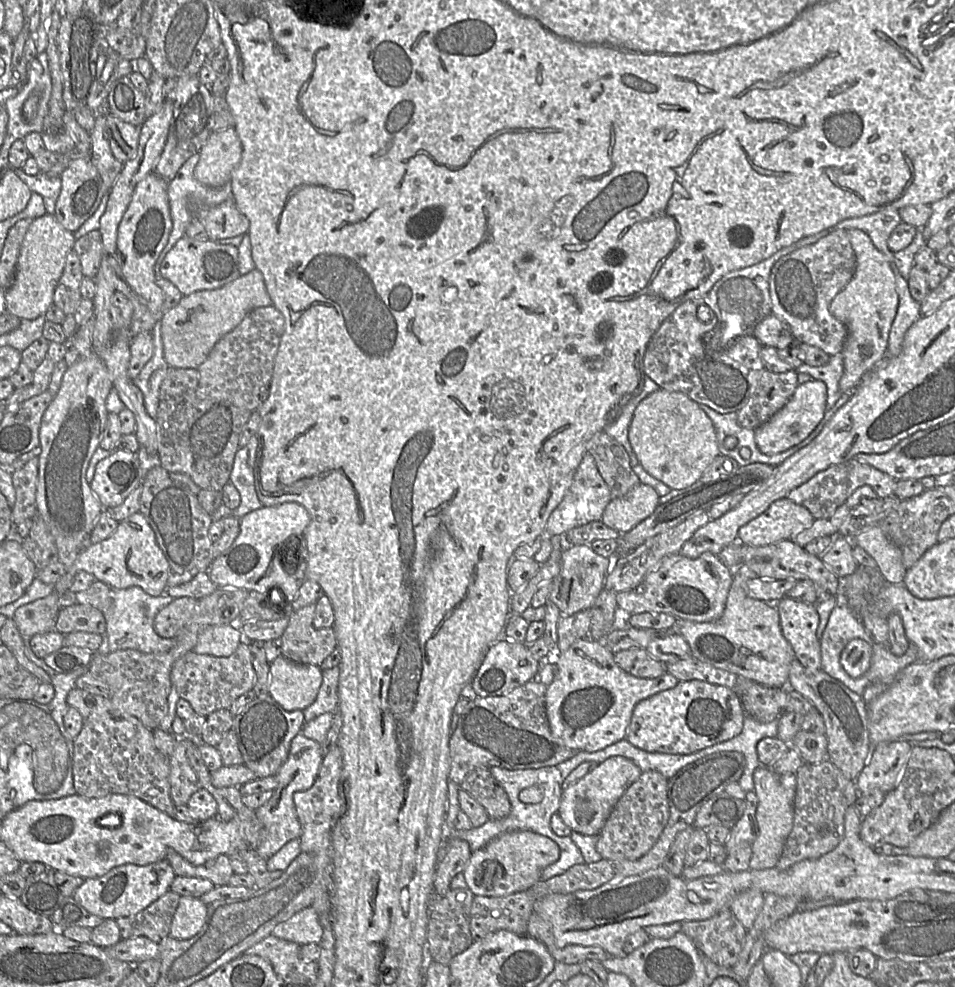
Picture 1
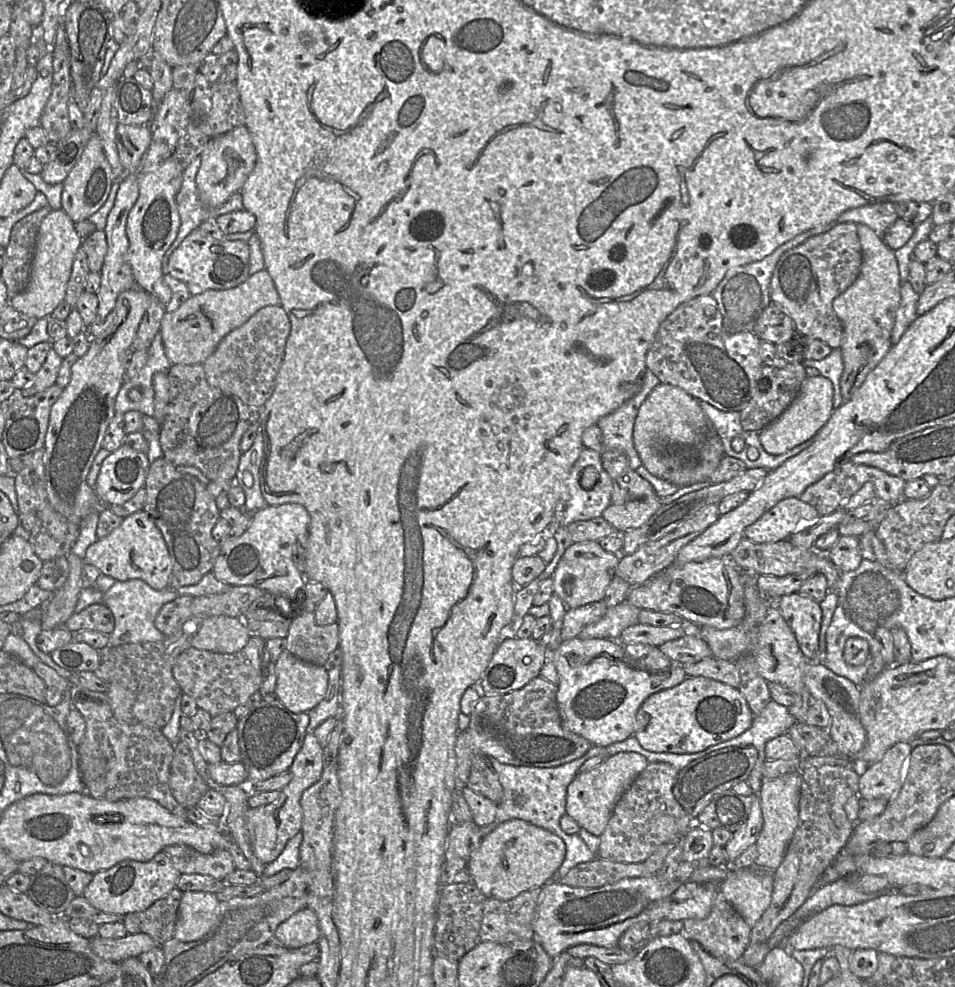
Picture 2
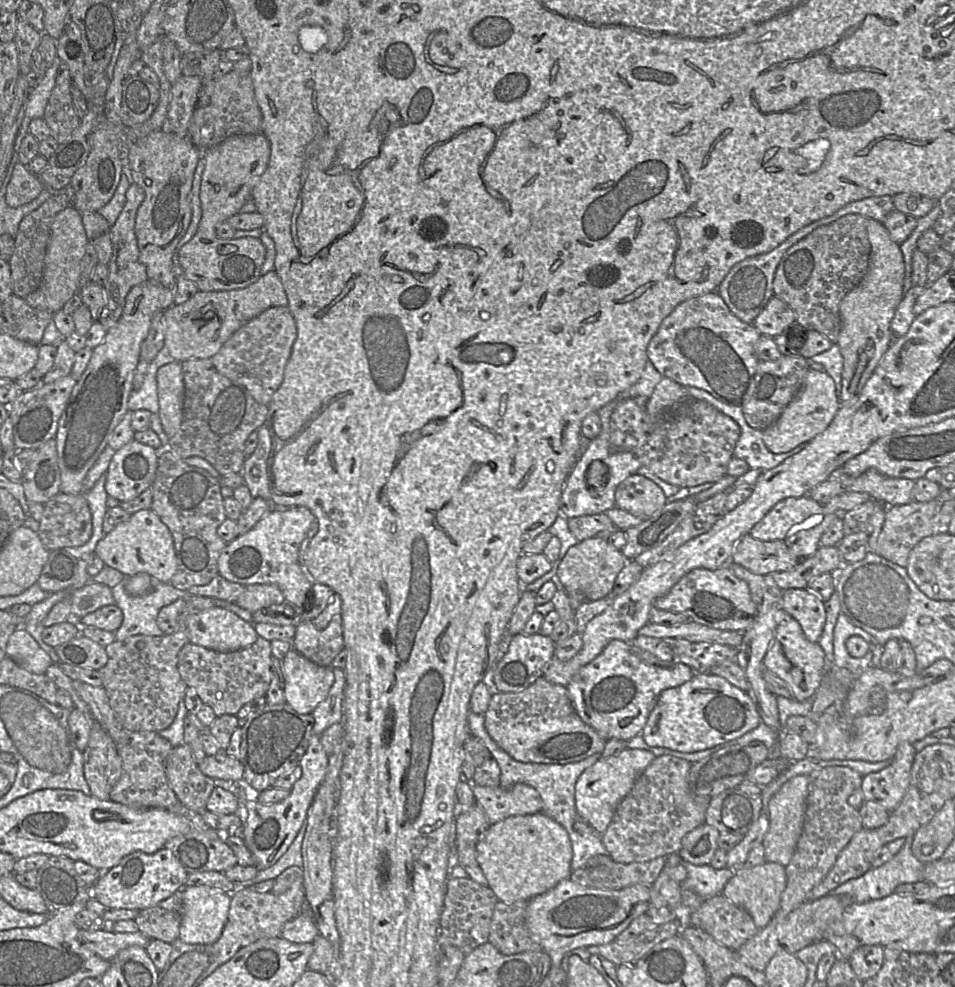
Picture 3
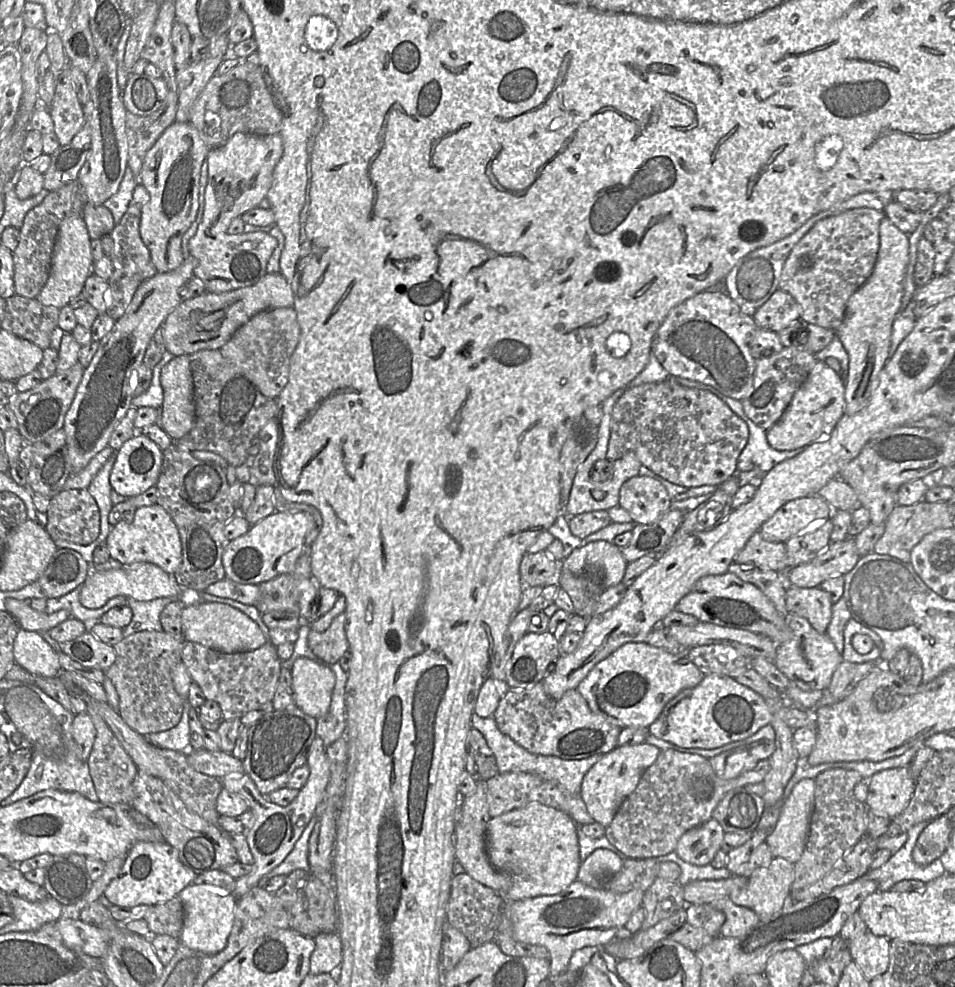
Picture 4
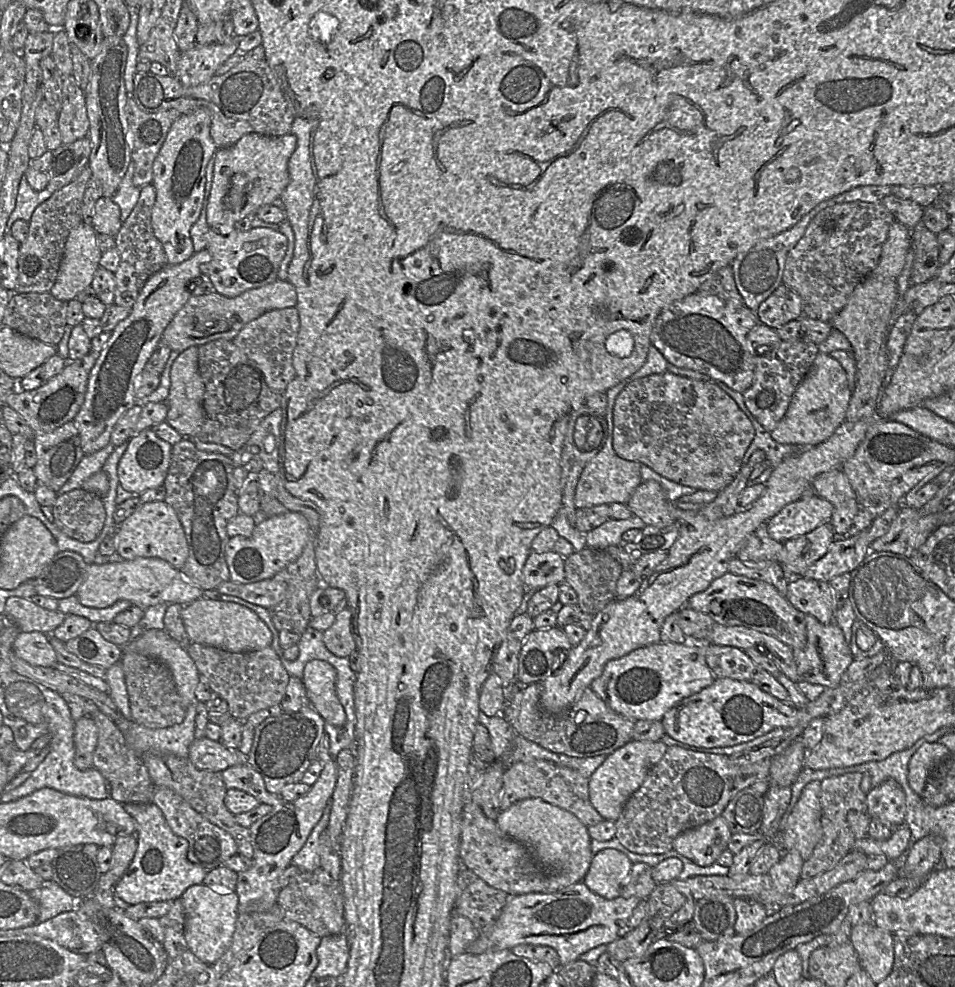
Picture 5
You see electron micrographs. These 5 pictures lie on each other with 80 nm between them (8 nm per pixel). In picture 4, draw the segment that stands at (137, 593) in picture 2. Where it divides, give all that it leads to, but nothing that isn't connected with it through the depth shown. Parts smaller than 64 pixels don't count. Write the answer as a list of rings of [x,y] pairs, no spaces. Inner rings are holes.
[[[186,593],[186,598],[166,597],[151,601],[136,601],[132,598],[127,598],[126,606],[132,610],[133,616],[130,623],[123,629],[123,637],[129,637],[141,631],[163,631],[160,623],[162,610],[168,604],[177,601],[182,601],[186,605],[186,599],[189,599],[189,597],[190,594]]]

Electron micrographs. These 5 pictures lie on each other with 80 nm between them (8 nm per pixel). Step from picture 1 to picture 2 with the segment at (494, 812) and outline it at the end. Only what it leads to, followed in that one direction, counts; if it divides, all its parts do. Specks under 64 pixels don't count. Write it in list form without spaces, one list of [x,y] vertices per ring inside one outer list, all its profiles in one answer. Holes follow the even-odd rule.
[[[477,754],[472,759],[470,774],[465,786],[499,804],[503,789],[488,756]]]

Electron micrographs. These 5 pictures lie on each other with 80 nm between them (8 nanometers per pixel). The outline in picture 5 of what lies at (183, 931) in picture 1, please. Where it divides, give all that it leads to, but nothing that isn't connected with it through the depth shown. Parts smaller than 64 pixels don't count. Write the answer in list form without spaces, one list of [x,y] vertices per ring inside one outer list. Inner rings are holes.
[[[204,883],[190,886],[181,900],[185,910],[184,936],[187,948],[207,964],[217,962],[231,945],[238,916],[239,898],[235,890],[210,887]]]

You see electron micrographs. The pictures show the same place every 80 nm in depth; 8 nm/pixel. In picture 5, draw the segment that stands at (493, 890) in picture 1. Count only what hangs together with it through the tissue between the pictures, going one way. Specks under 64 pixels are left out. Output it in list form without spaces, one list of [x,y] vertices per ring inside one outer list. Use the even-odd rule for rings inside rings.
[[[529,798],[501,811],[495,821],[504,834],[523,844],[543,867],[549,869],[560,890],[584,879],[594,855],[592,839],[588,827],[571,812],[540,798]]]

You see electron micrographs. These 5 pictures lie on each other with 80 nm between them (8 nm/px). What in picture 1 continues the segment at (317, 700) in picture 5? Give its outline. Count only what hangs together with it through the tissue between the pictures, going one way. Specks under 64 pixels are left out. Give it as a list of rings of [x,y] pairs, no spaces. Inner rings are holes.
[[[282,655],[270,663],[269,695],[286,711],[303,711],[310,706],[321,683],[318,666],[297,664]]]

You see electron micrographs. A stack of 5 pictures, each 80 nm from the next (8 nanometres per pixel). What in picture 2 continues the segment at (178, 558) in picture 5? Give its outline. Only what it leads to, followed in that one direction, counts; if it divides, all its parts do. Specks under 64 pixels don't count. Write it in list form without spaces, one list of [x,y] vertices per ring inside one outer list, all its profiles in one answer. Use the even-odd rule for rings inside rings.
[[[143,510],[125,517],[109,535],[89,546],[83,562],[97,567],[101,574],[116,581],[141,579],[155,590],[169,587],[172,563],[166,543],[158,527]]]

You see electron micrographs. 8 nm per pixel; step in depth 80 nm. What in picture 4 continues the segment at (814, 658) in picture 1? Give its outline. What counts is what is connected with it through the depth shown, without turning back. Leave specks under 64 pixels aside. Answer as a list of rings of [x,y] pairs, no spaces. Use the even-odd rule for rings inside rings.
[[[789,585],[785,603],[789,613],[807,619],[817,632],[826,633],[833,603],[828,593],[819,586],[802,588]]]

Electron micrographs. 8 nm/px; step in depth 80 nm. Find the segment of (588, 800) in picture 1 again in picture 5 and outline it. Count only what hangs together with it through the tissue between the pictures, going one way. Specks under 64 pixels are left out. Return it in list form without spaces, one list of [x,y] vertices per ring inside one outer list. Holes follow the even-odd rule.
[[[630,740],[606,756],[605,761],[591,774],[589,798],[593,807],[606,821],[616,821],[631,795],[642,785],[649,770],[657,764],[668,746],[658,741]]]

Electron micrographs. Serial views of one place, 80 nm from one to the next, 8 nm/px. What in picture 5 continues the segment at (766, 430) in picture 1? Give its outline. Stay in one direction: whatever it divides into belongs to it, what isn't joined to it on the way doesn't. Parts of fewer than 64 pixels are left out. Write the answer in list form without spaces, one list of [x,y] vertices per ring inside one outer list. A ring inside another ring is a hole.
[[[818,353],[810,370],[794,392],[788,409],[774,430],[770,432],[774,441],[807,448],[827,440],[834,431],[846,420],[846,412],[851,398],[851,388],[847,374],[841,364],[831,355]]]

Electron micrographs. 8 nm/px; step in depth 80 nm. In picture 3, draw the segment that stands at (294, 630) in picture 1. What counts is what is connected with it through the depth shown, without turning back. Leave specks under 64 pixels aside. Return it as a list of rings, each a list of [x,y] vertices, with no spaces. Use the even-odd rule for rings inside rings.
[[[341,614],[324,629],[317,629],[311,620],[300,622],[295,629],[292,648],[317,665],[330,667],[344,648]]]

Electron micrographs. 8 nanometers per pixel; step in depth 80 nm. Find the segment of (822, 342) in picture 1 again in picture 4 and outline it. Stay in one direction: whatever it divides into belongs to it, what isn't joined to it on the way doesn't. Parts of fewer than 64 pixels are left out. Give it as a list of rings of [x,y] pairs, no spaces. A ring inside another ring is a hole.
[[[856,208],[824,218],[811,227],[787,257],[778,289],[789,293],[801,306],[800,321],[836,331],[849,297],[870,276],[879,249],[879,227],[884,211]]]

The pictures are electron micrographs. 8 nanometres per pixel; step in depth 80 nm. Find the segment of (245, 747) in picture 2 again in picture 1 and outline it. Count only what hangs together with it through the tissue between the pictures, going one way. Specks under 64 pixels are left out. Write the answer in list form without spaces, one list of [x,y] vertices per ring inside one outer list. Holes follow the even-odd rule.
[[[257,696],[233,717],[235,732],[244,764],[257,779],[274,776],[286,761],[293,738],[305,724],[301,710],[286,711],[271,696]]]

